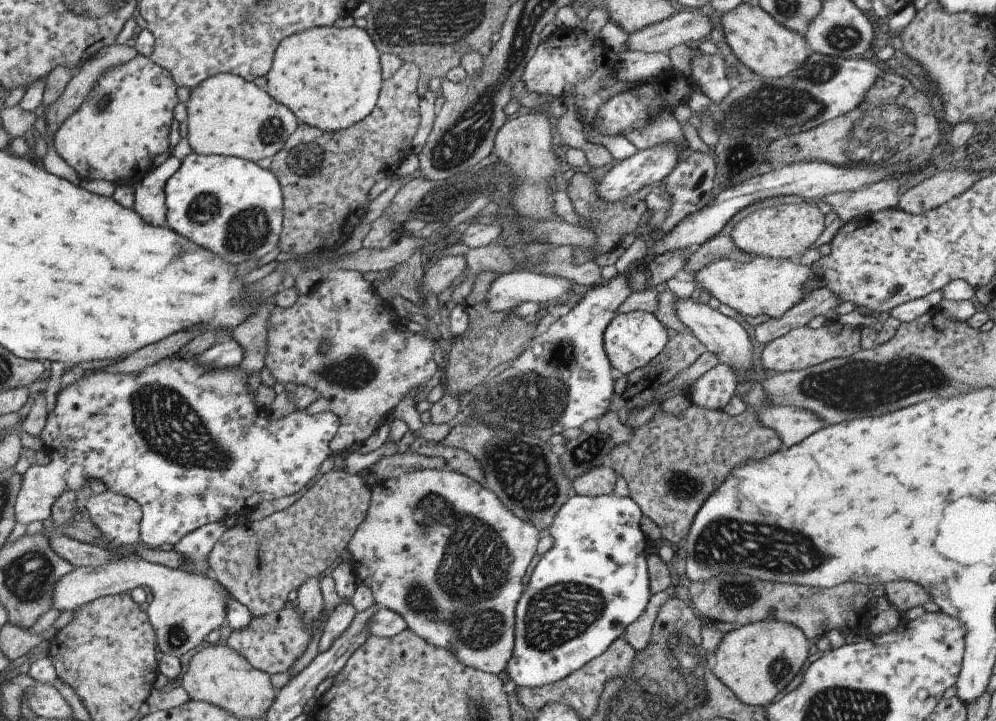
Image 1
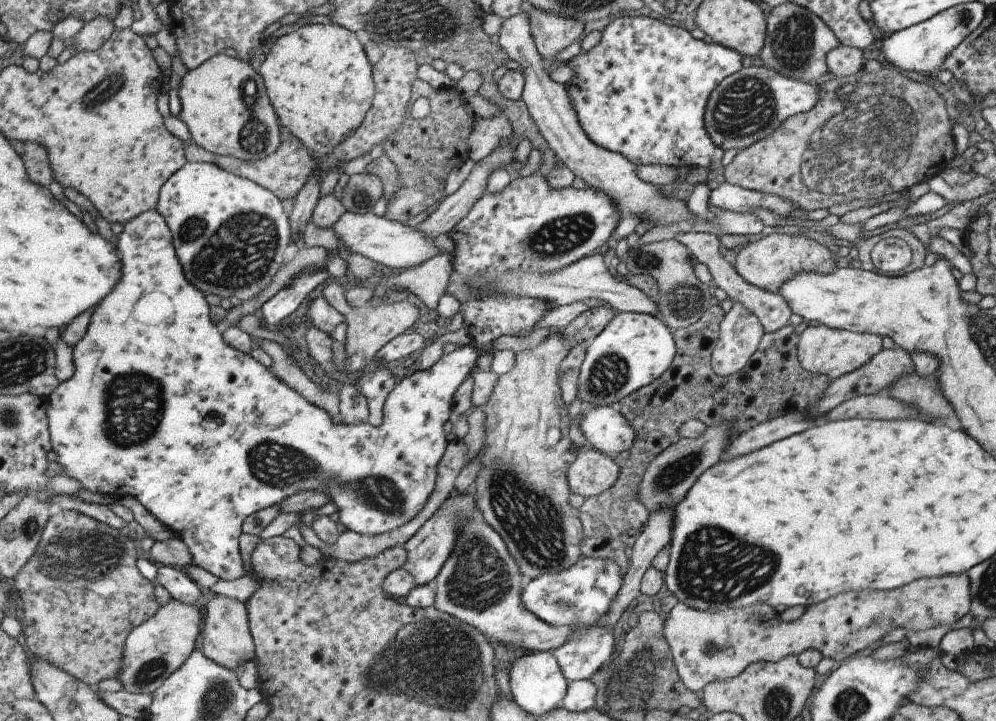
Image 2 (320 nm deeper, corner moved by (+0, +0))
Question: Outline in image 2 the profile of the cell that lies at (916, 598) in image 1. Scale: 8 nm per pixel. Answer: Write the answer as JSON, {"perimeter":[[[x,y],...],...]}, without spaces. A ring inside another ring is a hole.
{"perimeter":[[[966,573],[951,576],[942,575],[939,577],[923,578],[914,580],[901,587],[893,588],[892,591],[864,591],[845,592],[837,594],[818,604],[811,605],[808,609],[793,622],[783,622],[778,612],[769,606],[755,604],[749,608],[731,608],[720,612],[709,610],[696,610],[678,602],[671,608],[665,624],[663,624],[663,636],[669,644],[669,651],[673,658],[675,671],[681,683],[690,692],[701,692],[705,684],[717,682],[717,680],[728,680],[739,675],[747,664],[767,660],[777,662],[783,656],[797,655],[807,648],[817,650],[823,658],[841,660],[852,656],[860,651],[870,652],[877,640],[885,632],[893,628],[904,628],[906,630],[918,630],[933,628],[937,625],[953,626],[957,620],[969,613],[969,578]]]}

